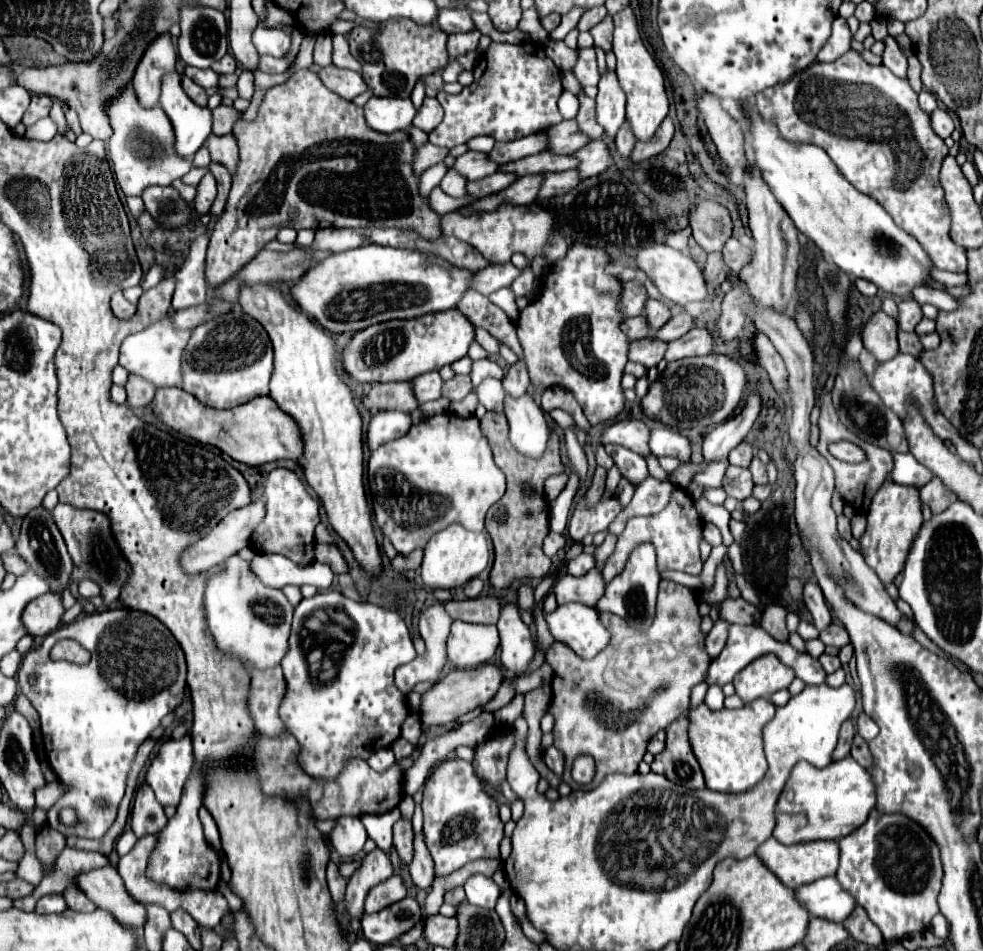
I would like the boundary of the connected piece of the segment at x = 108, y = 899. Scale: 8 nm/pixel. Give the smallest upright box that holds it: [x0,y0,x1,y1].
[76,865,144,929]

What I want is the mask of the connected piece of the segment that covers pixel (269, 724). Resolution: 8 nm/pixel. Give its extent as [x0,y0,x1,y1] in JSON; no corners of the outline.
[248,669,286,737]

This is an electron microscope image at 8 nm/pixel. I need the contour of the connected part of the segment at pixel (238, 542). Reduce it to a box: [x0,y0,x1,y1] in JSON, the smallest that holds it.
[180,501,264,573]

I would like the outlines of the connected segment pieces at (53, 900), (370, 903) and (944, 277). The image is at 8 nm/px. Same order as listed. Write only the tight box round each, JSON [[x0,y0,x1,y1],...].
[[36,895,68,913],[364,875,406,913],[930,267,966,285]]

